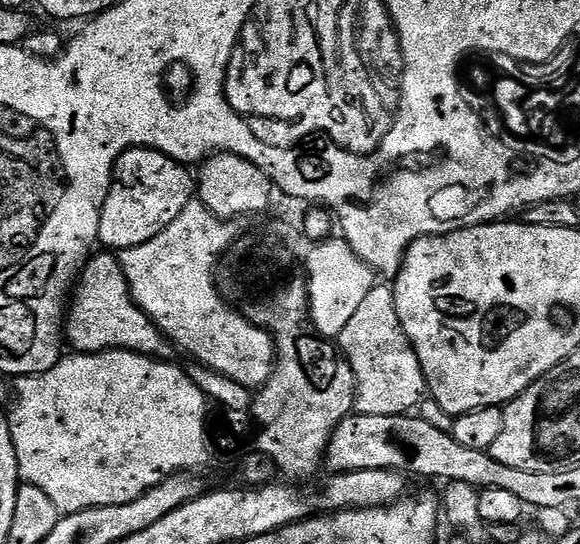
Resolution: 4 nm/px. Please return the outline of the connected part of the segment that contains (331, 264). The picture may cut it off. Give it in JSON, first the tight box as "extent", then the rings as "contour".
{"extent":[305,236,377,340],"contour":[[[333,236],[314,246],[316,247],[308,258],[305,258],[311,322],[320,337],[331,340],[337,338],[346,324],[349,324],[350,317],[357,312],[358,306],[377,284],[377,275],[356,256],[351,246],[341,236]]]}

